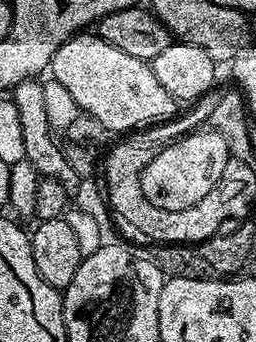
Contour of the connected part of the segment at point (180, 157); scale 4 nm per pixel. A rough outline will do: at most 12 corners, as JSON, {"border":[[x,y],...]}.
{"border":[[203,128],[164,145],[141,192],[177,212],[221,180],[228,160],[218,132]]}

